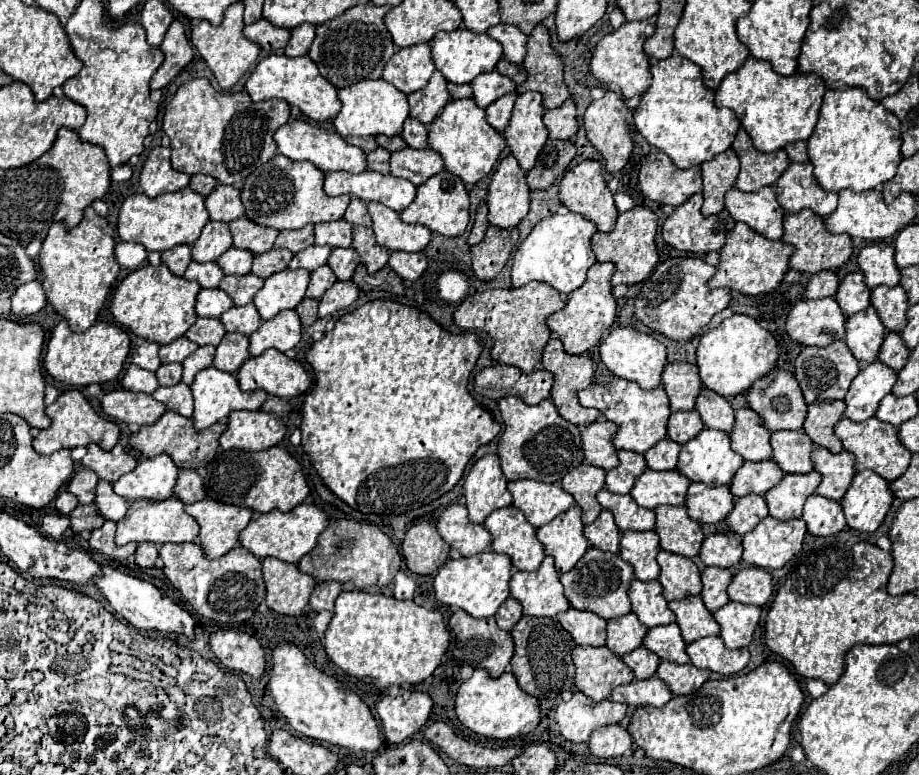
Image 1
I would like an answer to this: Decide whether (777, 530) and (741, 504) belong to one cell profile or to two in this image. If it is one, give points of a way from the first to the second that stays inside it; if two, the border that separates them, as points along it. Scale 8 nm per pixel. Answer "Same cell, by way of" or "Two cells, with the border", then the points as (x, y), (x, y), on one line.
Two cells, with the border (743, 537), (754, 530), (769, 515)

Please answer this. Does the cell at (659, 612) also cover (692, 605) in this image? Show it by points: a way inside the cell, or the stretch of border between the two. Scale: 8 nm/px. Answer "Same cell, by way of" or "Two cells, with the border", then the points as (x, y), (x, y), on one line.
Two cells, with the border (669, 603), (668, 606), (670, 607), (670, 610), (672, 610), (672, 612), (674, 612), (674, 614), (676, 615), (675, 623)

